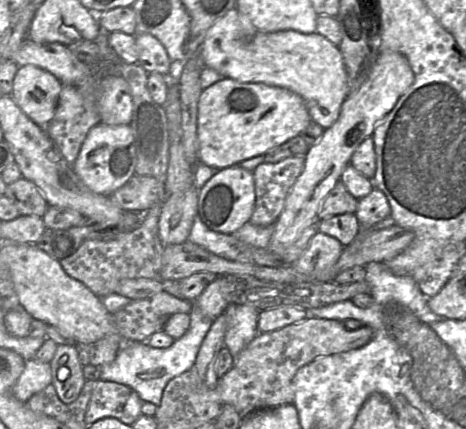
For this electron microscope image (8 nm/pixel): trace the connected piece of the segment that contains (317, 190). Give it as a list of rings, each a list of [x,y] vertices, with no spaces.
[[[390,50],[379,52],[367,79],[357,91],[350,93],[343,102],[337,120],[329,128],[325,129],[322,137],[315,145],[309,147],[305,155],[303,171],[292,186],[286,198],[285,206],[274,223],[274,231],[267,247],[272,254],[282,256],[286,248],[295,243],[302,232],[318,220],[318,211],[323,200],[340,180],[342,172],[349,164],[354,151],[362,141],[372,136],[376,125],[391,111],[413,81],[414,73],[403,54]]]

